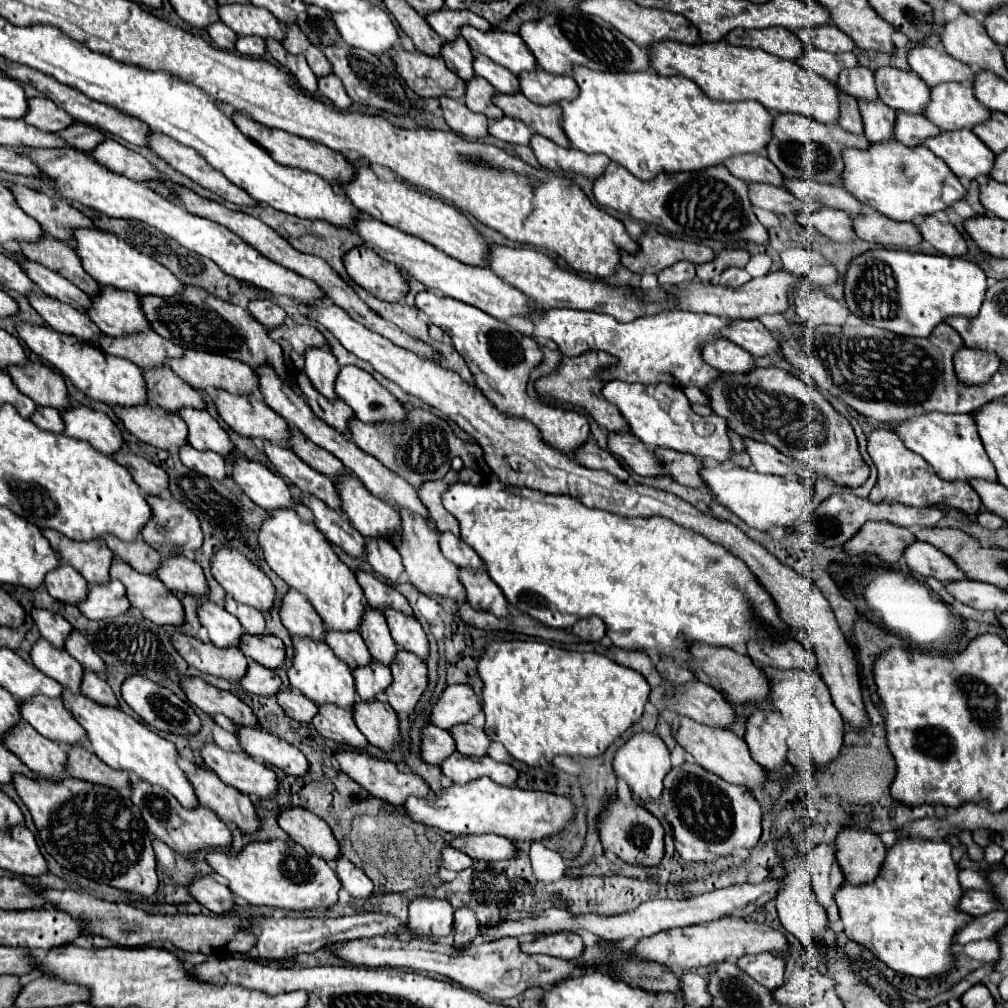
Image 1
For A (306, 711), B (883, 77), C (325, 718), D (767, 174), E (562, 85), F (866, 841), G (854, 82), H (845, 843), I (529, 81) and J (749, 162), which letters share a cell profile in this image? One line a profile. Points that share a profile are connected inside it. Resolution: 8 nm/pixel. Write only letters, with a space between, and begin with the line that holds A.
A
B
C
D J
E I
F H
G

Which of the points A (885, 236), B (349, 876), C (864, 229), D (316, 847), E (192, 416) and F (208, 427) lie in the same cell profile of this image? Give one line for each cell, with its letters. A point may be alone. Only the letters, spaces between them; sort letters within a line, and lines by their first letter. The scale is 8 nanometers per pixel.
A C
B
D
E F

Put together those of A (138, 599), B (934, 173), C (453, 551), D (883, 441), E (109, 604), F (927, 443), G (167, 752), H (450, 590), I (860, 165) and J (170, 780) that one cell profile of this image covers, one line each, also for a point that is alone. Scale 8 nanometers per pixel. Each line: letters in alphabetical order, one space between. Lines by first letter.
A
B I
C
D
E
F
G J
H

